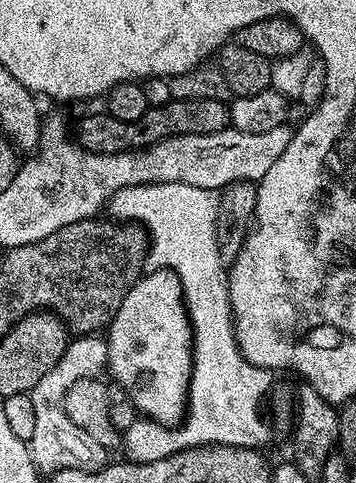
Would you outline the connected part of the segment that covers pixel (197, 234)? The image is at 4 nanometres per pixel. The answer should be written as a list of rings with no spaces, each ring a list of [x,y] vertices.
[[[142,183],[141,185],[133,185],[121,189],[114,195],[109,204],[110,218],[115,221],[126,221],[136,225],[141,225],[143,230],[149,236],[149,246],[147,249],[146,266],[157,271],[172,271],[177,273],[177,277],[183,286],[183,300],[187,302],[187,316],[191,319],[191,330],[193,338],[191,340],[191,393],[187,397],[187,409],[185,412],[185,421],[173,426],[167,427],[164,423],[154,423],[152,419],[146,417],[136,417],[133,425],[129,425],[129,429],[122,432],[121,447],[127,450],[126,458],[133,463],[142,463],[144,461],[161,461],[167,455],[175,455],[179,451],[187,451],[190,447],[250,447],[252,449],[263,449],[263,446],[270,441],[273,436],[273,427],[259,410],[264,410],[265,400],[270,396],[273,390],[272,372],[265,367],[253,365],[241,353],[241,349],[235,340],[235,321],[231,317],[231,302],[229,301],[229,289],[227,288],[228,268],[221,261],[221,253],[219,252],[219,242],[217,241],[217,209],[219,208],[219,196],[214,191],[206,191],[205,189],[197,189],[197,185],[185,185],[184,183]]]

